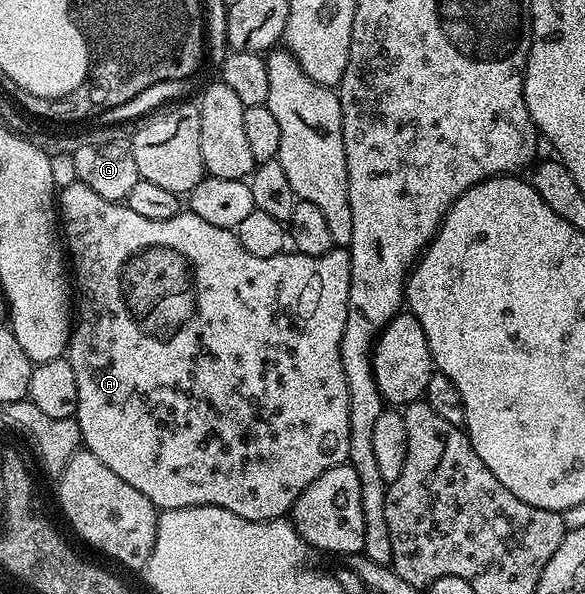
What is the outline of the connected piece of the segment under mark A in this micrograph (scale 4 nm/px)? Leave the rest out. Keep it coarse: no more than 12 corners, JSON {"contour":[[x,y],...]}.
{"contour":[[79,179],[85,451],[277,520],[350,458],[349,251]]}

